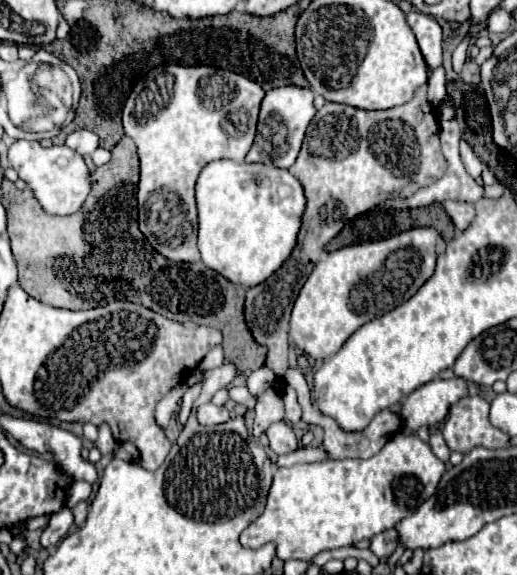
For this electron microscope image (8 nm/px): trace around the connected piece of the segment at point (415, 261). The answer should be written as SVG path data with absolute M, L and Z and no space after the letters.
M411 228L397 236L327 252L303 284L291 312L291 342L311 360L335 356L353 332L407 302L435 272L435 228Z

